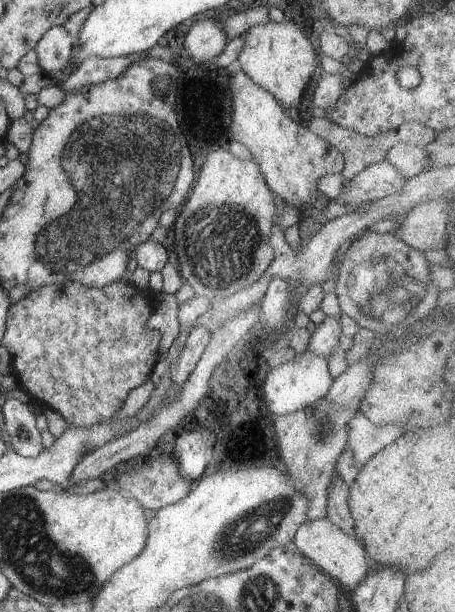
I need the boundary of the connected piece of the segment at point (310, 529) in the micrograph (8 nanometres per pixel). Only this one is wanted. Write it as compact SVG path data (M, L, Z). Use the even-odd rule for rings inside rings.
M327 517L303 522L295 532L293 542L307 559L325 574L331 575L334 581L339 581L343 588L354 590L371 571L372 562L362 543L355 536L347 535Z

